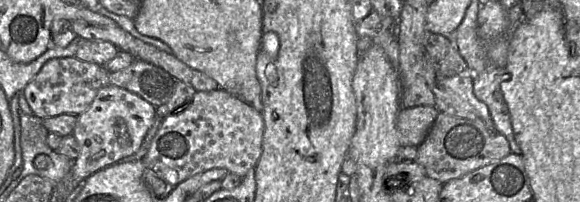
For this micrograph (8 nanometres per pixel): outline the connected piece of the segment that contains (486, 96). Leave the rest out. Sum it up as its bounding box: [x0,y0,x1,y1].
[473,68,521,155]

